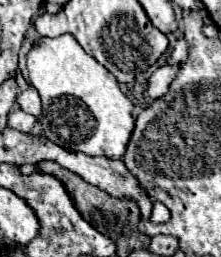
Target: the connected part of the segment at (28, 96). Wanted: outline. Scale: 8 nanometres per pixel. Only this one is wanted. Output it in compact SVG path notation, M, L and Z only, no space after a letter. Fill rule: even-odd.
M34 87L24 89L24 91L18 95L16 101L18 101L18 105L20 105L22 111L26 111L26 113L30 113L30 115L34 115L34 117L40 117L40 113L42 113L42 103L40 103L40 95L38 95L38 91L36 91Z

